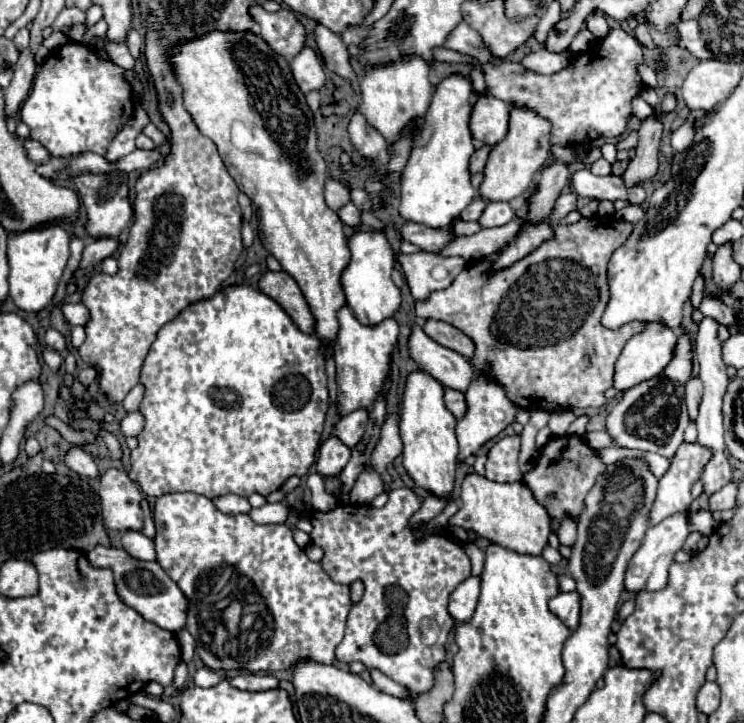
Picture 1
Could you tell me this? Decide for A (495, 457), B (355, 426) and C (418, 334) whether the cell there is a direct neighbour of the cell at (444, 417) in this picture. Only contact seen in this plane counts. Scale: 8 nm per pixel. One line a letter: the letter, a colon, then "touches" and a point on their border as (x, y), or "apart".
A: apart
B: apart
C: touches (433, 377)

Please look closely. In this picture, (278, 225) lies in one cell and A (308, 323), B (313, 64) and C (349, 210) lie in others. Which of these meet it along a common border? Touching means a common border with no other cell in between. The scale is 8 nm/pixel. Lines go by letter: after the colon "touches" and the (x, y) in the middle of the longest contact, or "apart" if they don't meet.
A: touches (304, 297)
B: touches (295, 80)
C: touches (340, 220)

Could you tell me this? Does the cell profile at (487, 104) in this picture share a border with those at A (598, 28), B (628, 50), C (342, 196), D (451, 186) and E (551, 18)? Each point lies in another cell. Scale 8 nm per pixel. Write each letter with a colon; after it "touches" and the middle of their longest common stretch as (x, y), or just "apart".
A: apart
B: touches (499, 99)
C: apart
D: touches (469, 123)
E: apart

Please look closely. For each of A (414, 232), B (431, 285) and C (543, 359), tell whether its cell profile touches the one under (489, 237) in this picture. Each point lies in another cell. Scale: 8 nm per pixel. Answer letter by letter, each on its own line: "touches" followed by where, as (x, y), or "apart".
A: touches (446, 244)
B: touches (453, 256)
C: touches (483, 256)

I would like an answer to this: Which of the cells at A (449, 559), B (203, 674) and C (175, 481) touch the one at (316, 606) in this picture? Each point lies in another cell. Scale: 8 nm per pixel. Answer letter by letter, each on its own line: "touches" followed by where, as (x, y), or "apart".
A: touches (343, 633)
B: touches (211, 668)
C: touches (184, 491)

